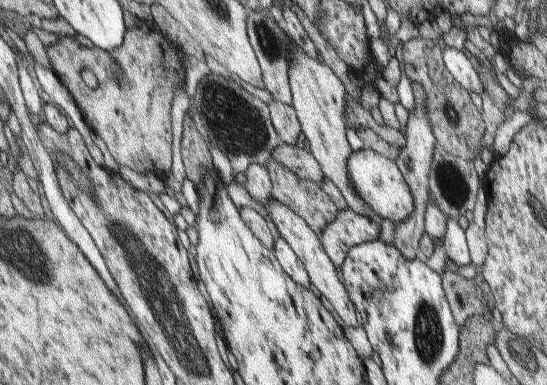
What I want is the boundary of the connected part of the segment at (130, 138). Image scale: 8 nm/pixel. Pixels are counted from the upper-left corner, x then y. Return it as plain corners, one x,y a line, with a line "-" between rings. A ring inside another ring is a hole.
136,22
133,29
127,31
125,43
113,51
97,46
90,49
70,36
61,36
55,44
45,48
52,69
69,88
84,112
87,123
103,139
114,161
145,175
155,174
163,178
169,174
169,105
183,73
177,57
177,47
165,39
165,35
157,29
157,24
-
83,69
89,69
96,75
99,83
97,91
91,91
81,79

